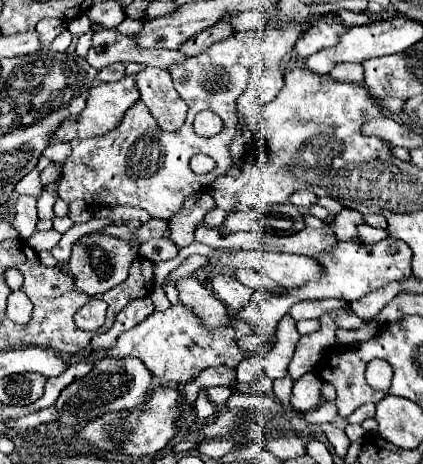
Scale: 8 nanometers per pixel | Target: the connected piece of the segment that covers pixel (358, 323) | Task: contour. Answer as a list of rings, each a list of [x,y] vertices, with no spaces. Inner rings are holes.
[[[338,310],[338,326],[340,328],[346,328],[346,330],[358,330],[358,328],[364,328],[364,320],[360,320],[356,314],[352,314],[350,310]]]

